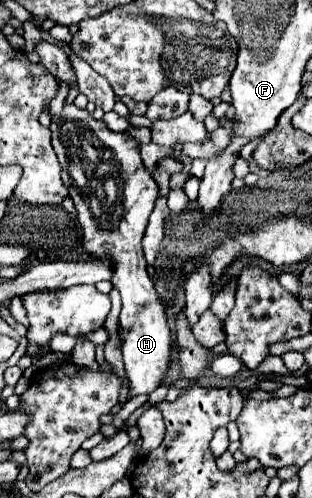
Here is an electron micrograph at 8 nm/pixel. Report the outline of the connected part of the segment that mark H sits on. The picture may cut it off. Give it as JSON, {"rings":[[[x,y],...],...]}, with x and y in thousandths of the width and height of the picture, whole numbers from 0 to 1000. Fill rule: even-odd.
{"rings":[[[202,207],[196,227],[163,231],[157,259],[170,271],[170,299],[202,339],[196,359],[221,380],[221,396],[247,420],[247,440],[266,456],[266,496],[292,512],[349,512],[369,524],[369,556],[356,568],[394,600],[381,649],[394,657],[394,725],[420,769],[420,797],[446,789],[490,789],[535,757],[554,705],[542,645],[529,637],[529,620],[510,616],[452,496],[510,376],[458,331],[446,283],[407,267],[349,263],[349,255],[330,243],[298,239],[279,219],[253,219],[240,207]],[[356,327],[381,331],[369,343],[375,388],[362,404],[349,404],[330,371],[330,363],[362,351],[349,339]],[[298,400],[311,400],[311,412],[292,412]]]}

